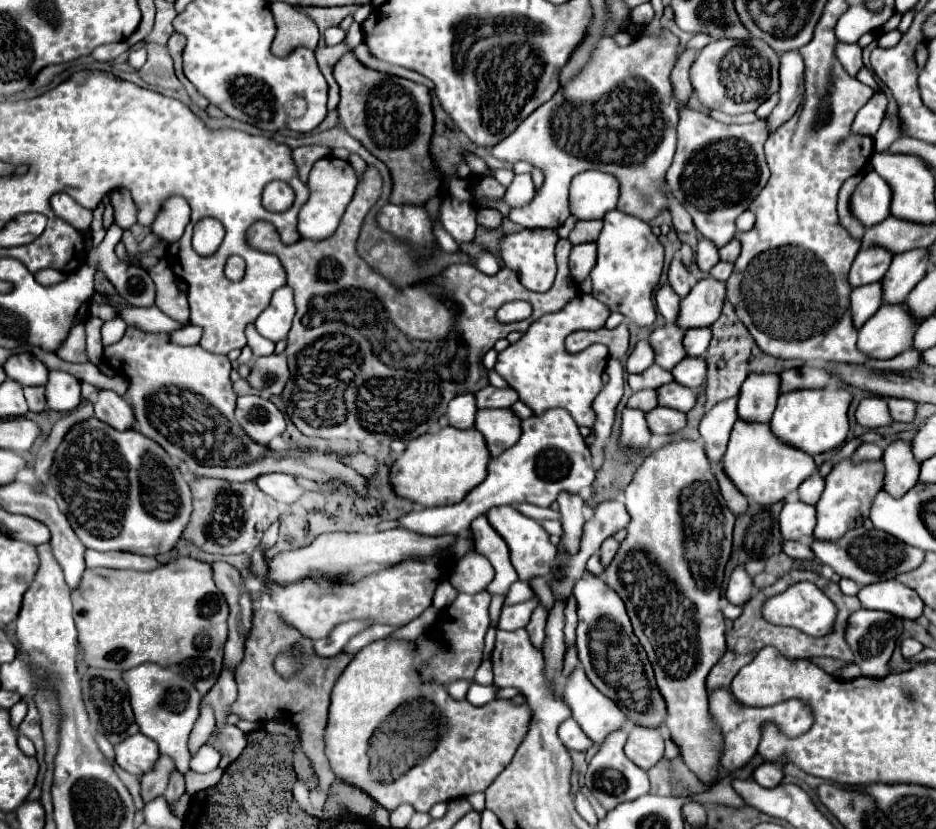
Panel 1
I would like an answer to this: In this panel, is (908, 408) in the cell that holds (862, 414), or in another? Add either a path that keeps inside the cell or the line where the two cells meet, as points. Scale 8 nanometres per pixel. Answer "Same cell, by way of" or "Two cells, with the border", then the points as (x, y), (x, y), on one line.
Two cells, with the border (886, 398), (886, 405), (889, 407), (890, 417), (894, 421)

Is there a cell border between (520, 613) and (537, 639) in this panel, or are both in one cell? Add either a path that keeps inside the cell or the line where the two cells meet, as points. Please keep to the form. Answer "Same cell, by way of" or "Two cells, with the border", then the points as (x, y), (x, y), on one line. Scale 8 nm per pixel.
Two cells, with the border (525, 629), (527, 627), (527, 624), (530, 622), (533, 612), (540, 605)

